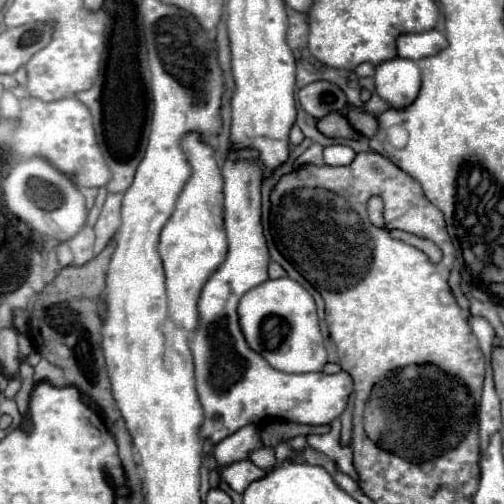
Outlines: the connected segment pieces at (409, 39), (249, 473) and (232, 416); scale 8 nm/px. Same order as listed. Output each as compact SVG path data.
M437 30L419 32L419 34L403 34L397 38L399 56L409 58L409 60L435 56L443 48L447 48L447 38Z
M243 460L227 468L219 468L219 472L221 472L221 478L227 480L235 492L243 492L243 488L247 488L251 480L259 480L259 476L267 476L267 472L251 464L251 460Z
M229 152L221 172L225 178L225 232L229 254L203 286L199 296L199 328L191 332L197 394L205 412L205 422L199 434L203 440L217 446L239 428L247 424L263 424L267 420L289 420L311 426L331 424L341 416L353 392L349 372L279 372L271 368L259 352L251 352L247 340L243 340L243 332L239 332L239 316L235 316L235 308L247 290L269 278L267 268L271 262L261 224L261 164L257 152Z

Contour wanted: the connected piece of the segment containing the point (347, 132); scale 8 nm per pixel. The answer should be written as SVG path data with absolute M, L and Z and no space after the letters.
M331 114L331 116L325 116L317 122L319 130L325 134L325 136L333 136L333 138L359 138L357 132L349 126L347 118L345 116L339 116L339 114Z

